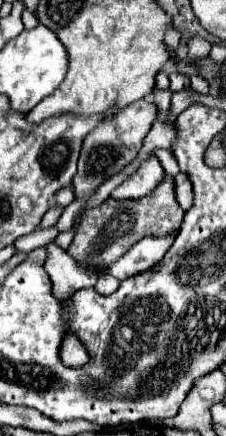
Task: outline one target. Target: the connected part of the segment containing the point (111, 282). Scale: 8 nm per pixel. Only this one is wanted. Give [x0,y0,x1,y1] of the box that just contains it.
[96,275,120,295]

